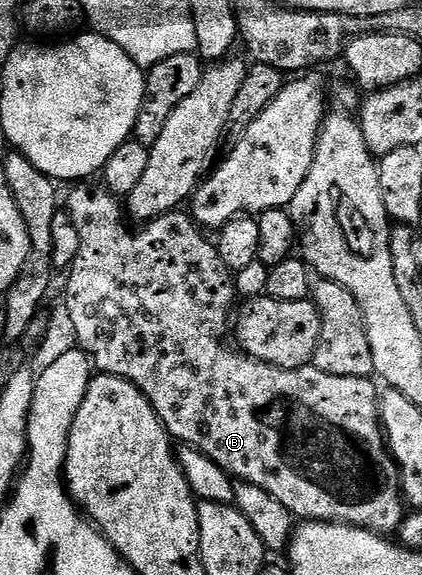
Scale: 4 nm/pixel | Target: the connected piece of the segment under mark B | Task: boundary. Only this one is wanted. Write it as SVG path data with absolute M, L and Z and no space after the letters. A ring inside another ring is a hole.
M80 183L69 189L72 190L69 191L68 197L66 193L66 212L78 231L80 242L78 255L67 274L69 277L68 286L64 289L64 305L68 308L68 321L72 324L73 335L76 336L75 344L91 359L93 366L101 374L121 377L134 383L134 387L138 387L138 391L146 395L150 407L154 407L158 419L166 427L173 442L202 451L202 455L214 459L214 463L218 463L218 467L225 469L229 477L236 481L249 481L254 483L254 487L262 487L262 491L270 491L270 495L274 495L274 499L278 499L282 507L290 510L293 518L336 521L339 525L353 525L381 535L395 534L404 522L406 502L402 492L400 468L396 466L395 459L388 451L388 443L384 440L384 428L380 426L377 382L366 377L326 375L326 371L318 371L313 364L303 365L300 369L275 369L272 365L247 357L231 344L228 346L224 340L227 337L229 340L234 310L238 305L238 294L233 288L234 273L219 257L217 246L204 238L205 230L192 220L191 212L164 213L161 217L155 217L132 230L133 226L126 220L121 202L107 189L95 189L92 183Z

